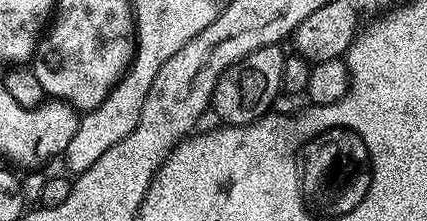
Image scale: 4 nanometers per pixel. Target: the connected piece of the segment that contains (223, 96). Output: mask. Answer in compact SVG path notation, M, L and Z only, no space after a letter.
M265 45L256 51L252 51L248 55L244 55L242 59L236 63L232 63L232 67L228 67L224 71L224 75L220 75L220 79L214 88L214 96L212 98L212 113L219 117L219 122L228 125L244 125L250 124L254 120L260 119L266 113L271 112L273 103L282 93L282 72L284 71L284 53L278 45Z

